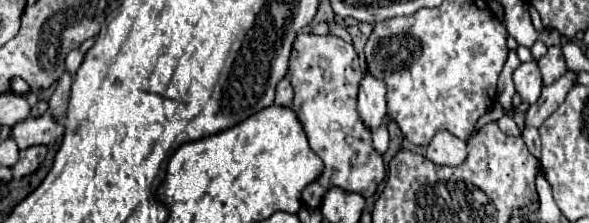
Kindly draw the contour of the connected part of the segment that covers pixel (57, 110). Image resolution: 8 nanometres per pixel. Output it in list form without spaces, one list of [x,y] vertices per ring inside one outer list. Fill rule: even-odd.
[[[66,71],[60,77],[58,87],[48,101],[48,111],[52,113],[54,119],[62,119],[66,115],[66,107],[68,107],[68,101],[70,101],[70,85],[72,85],[72,75]]]

